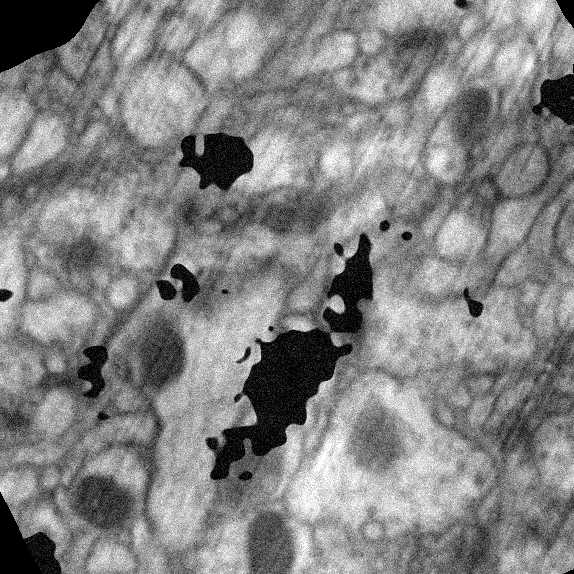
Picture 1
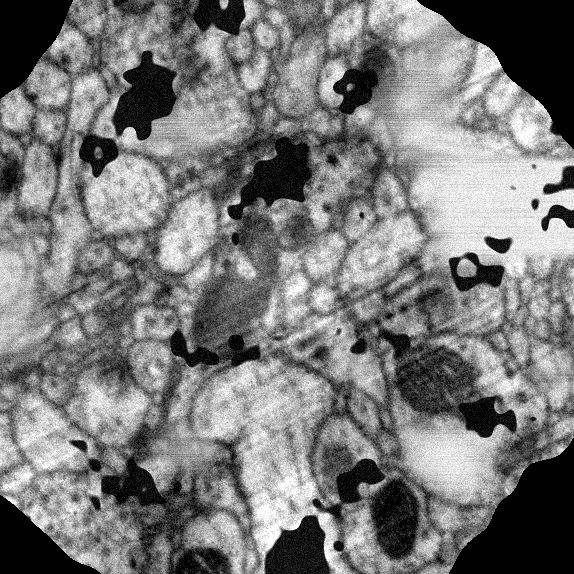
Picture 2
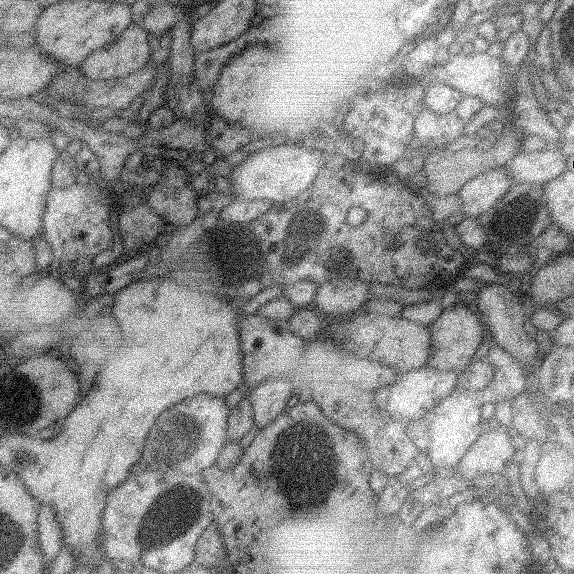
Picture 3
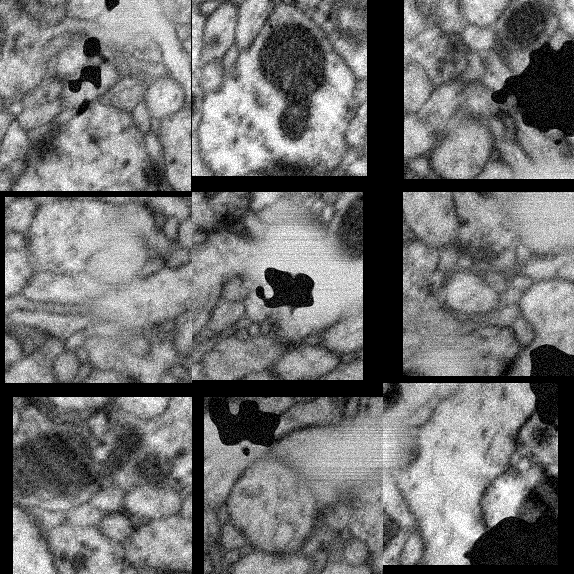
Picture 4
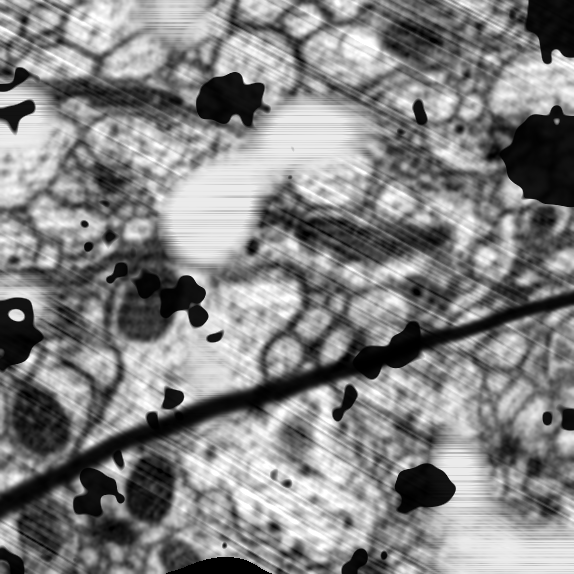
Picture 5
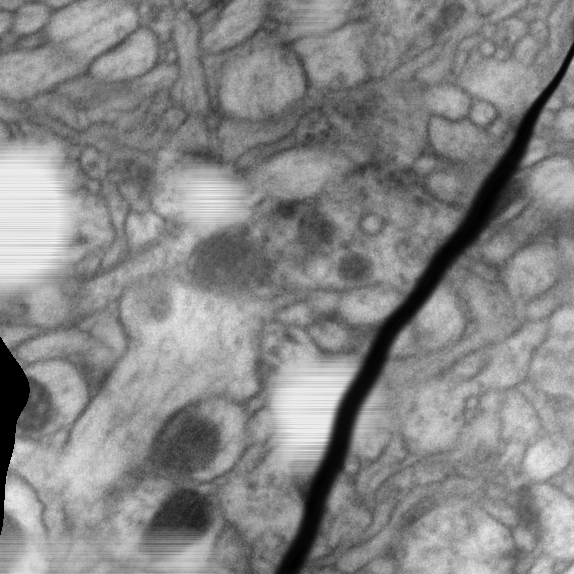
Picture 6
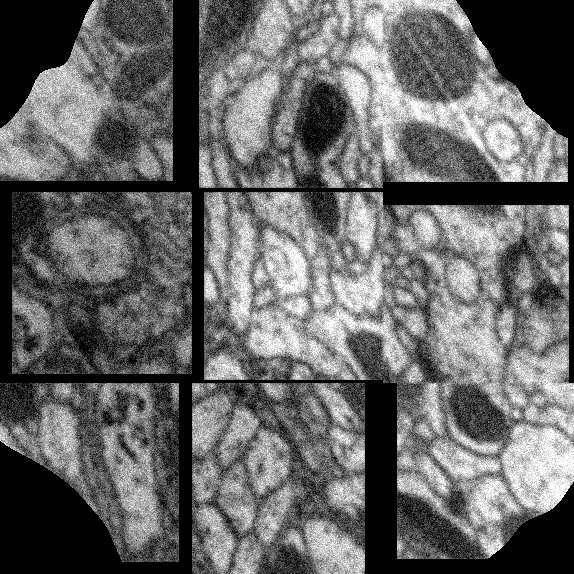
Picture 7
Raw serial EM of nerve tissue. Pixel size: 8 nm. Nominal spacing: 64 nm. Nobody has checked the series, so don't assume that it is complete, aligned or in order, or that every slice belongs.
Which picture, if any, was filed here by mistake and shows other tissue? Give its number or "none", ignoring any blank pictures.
7

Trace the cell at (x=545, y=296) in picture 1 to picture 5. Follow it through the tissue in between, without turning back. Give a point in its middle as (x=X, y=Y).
(x=513, y=401)

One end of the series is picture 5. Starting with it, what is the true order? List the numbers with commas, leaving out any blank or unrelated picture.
5, 1, 6, 3, 2, 4

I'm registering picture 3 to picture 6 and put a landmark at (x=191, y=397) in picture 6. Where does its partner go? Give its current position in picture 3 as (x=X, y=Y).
(x=179, y=391)

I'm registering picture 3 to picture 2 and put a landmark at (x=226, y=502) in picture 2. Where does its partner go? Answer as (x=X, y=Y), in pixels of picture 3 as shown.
(x=81, y=374)

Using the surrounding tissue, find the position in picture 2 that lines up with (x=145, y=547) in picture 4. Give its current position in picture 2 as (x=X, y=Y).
(x=353, y=292)

